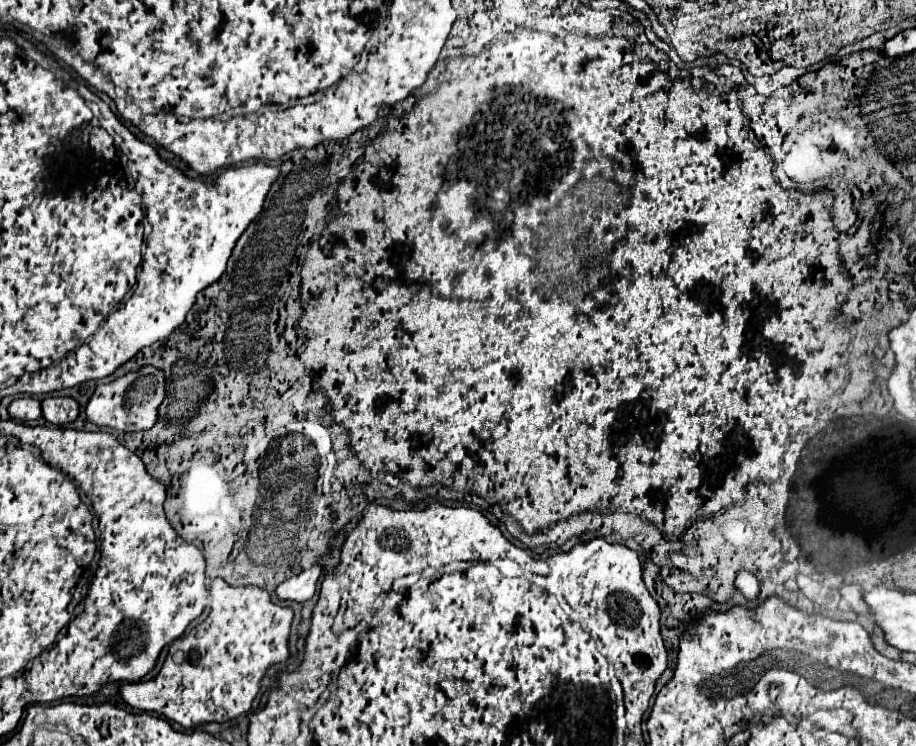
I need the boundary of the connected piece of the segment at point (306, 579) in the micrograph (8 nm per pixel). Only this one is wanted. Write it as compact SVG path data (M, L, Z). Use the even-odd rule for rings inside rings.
M312 566L292 578L288 578L286 582L282 582L278 588L276 588L276 596L280 600L290 600L290 602L306 602L314 596L314 590L316 590L316 582L318 582L318 576L322 574L322 568L320 566Z

